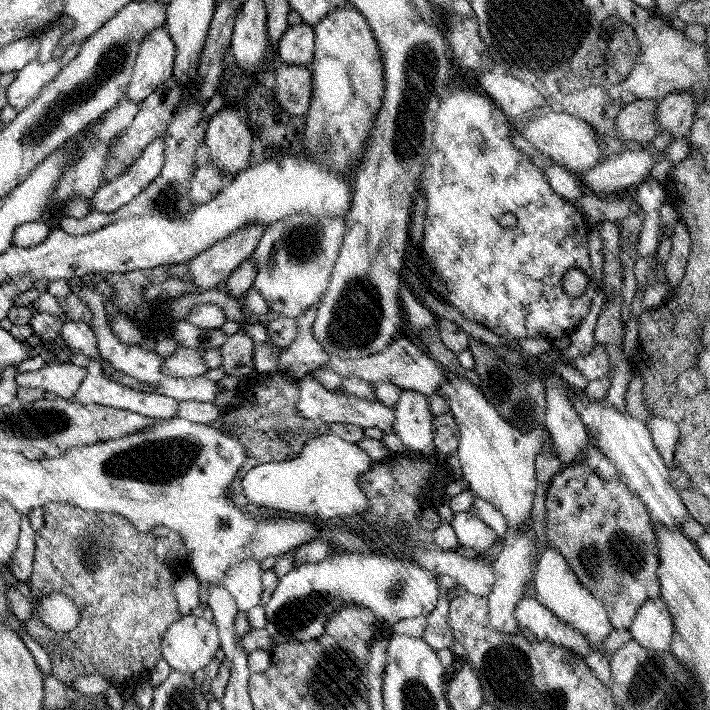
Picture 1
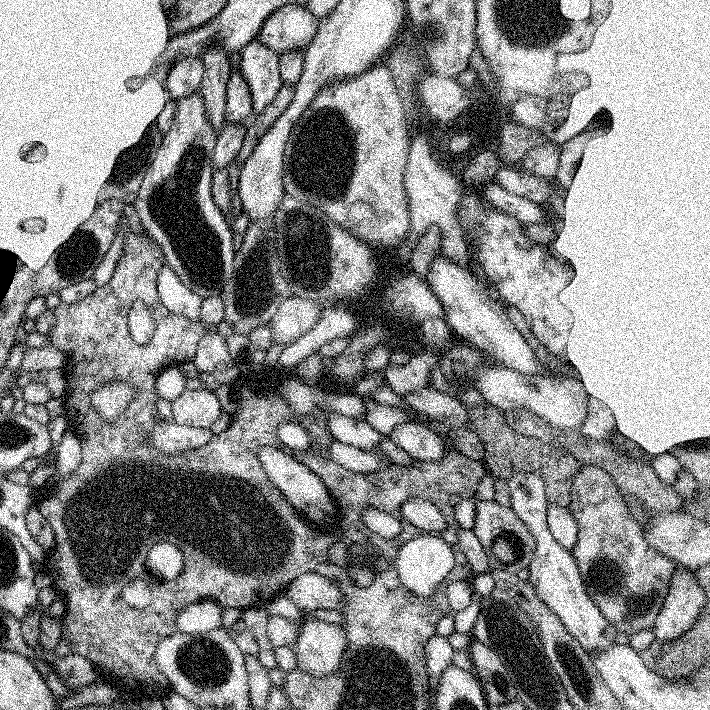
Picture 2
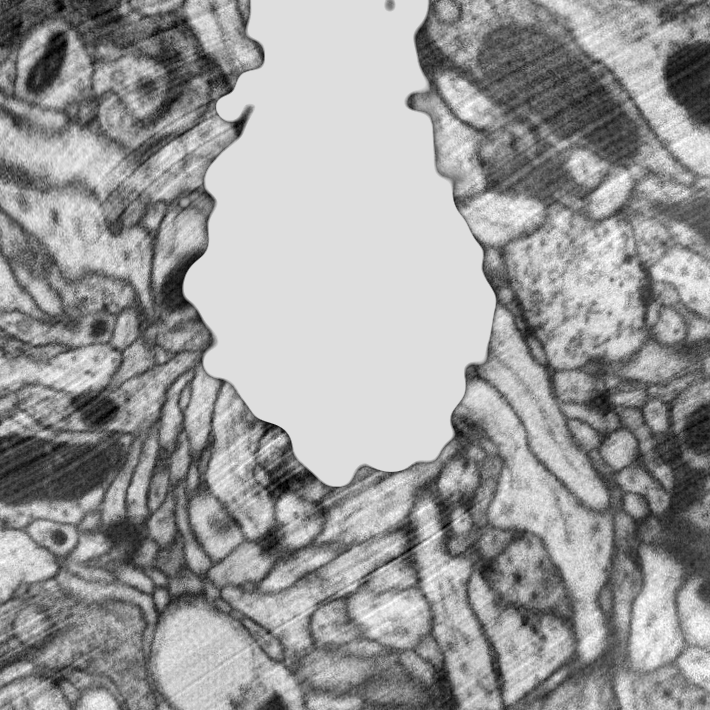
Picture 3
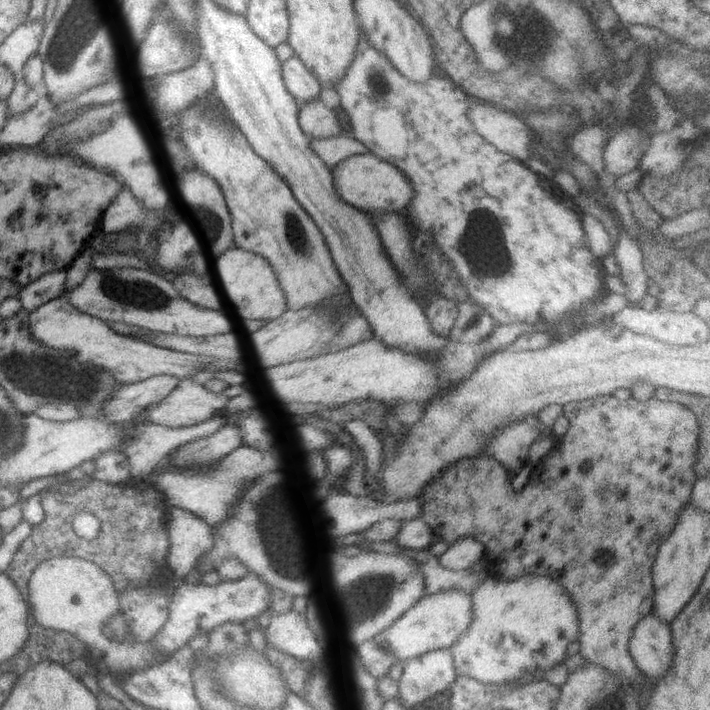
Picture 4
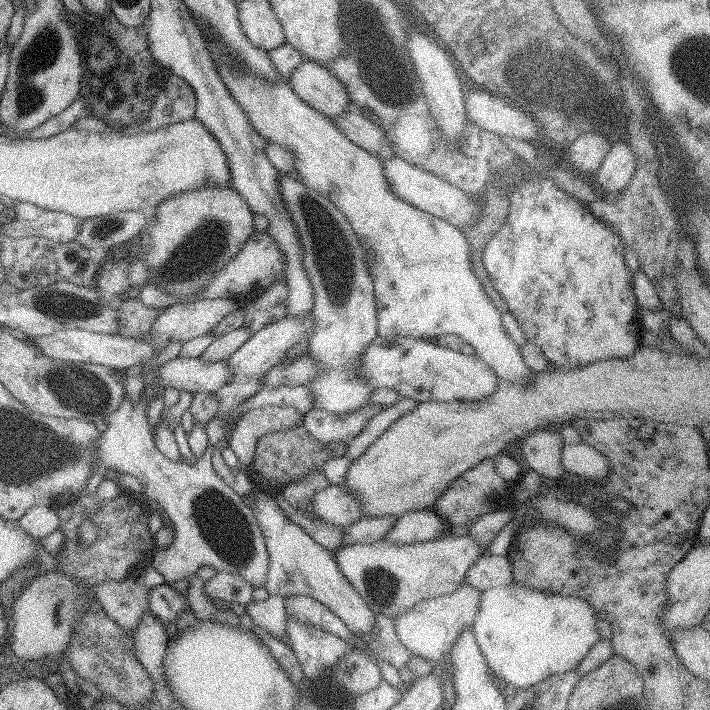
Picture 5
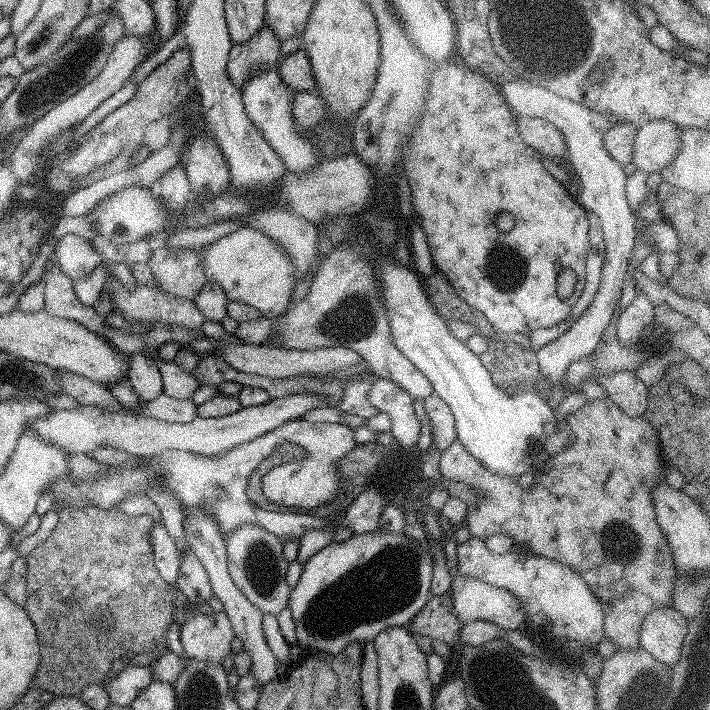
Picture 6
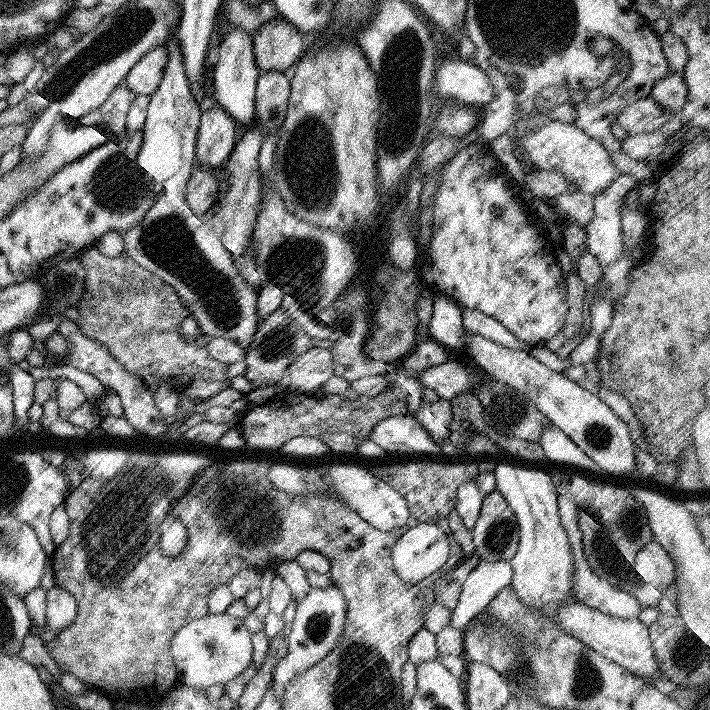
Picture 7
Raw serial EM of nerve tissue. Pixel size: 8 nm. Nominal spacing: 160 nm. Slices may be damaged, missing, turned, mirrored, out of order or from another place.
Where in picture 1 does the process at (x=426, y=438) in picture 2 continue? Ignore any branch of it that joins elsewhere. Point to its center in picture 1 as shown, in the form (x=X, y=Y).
(x=317, y=403)

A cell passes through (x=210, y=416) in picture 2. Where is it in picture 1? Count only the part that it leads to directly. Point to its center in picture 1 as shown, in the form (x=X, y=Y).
(x=94, y=390)

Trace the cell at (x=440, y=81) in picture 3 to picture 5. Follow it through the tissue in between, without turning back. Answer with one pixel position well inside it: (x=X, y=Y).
(x=485, y=110)

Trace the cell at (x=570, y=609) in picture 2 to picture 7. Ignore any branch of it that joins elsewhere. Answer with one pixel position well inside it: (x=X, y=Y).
(x=543, y=570)

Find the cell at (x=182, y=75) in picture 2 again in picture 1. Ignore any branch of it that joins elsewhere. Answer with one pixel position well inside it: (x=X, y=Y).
(x=154, y=66)

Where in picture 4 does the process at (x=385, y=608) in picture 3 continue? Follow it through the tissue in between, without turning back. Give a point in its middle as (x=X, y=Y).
(x=439, y=620)

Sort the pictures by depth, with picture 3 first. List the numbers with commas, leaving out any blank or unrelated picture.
3, 5, 4, 6, 1, 7, 2

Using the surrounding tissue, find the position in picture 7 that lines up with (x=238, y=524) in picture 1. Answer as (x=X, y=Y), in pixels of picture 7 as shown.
(x=264, y=506)

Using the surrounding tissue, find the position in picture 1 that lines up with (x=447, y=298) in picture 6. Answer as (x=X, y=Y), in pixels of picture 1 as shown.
(x=444, y=309)

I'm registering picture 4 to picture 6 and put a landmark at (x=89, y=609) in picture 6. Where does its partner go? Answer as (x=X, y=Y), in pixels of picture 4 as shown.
(x=81, y=590)

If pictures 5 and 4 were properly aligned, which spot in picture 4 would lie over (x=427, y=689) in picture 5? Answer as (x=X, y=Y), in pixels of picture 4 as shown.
(x=387, y=703)

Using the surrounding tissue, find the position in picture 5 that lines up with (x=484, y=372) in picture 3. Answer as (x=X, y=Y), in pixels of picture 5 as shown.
(x=488, y=364)

